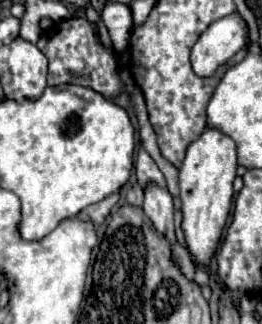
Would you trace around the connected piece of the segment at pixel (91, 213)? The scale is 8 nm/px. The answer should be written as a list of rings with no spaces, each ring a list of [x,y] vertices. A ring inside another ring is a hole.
[[[119,190],[113,192],[113,194],[107,196],[107,198],[103,198],[101,202],[87,206],[83,212],[79,212],[79,218],[81,218],[81,220],[93,220],[95,224],[103,224],[105,218],[107,218],[107,214],[111,212],[111,208],[113,208],[117,202],[119,202]]]

